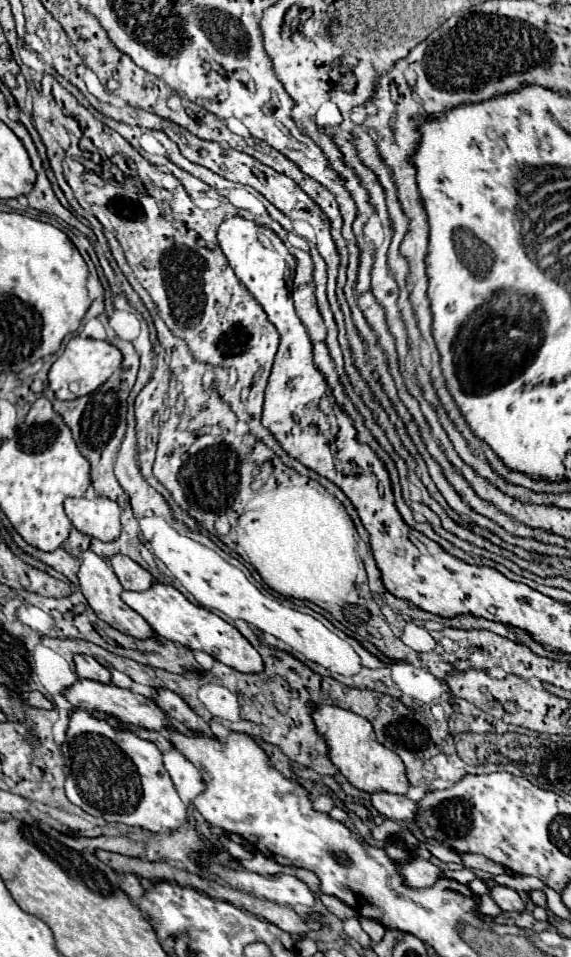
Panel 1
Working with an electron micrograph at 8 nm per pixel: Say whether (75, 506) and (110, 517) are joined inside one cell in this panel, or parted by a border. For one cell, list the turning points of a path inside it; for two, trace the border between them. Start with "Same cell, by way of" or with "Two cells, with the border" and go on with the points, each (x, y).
Same cell, by way of (106, 519)

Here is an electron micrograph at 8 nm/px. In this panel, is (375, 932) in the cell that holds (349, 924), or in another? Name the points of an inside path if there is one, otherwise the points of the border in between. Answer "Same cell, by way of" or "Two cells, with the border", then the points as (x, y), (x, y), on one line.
Two cells, with the border (358, 916), (362, 929), (368, 934), (368, 937), (370, 937), (373, 943)

